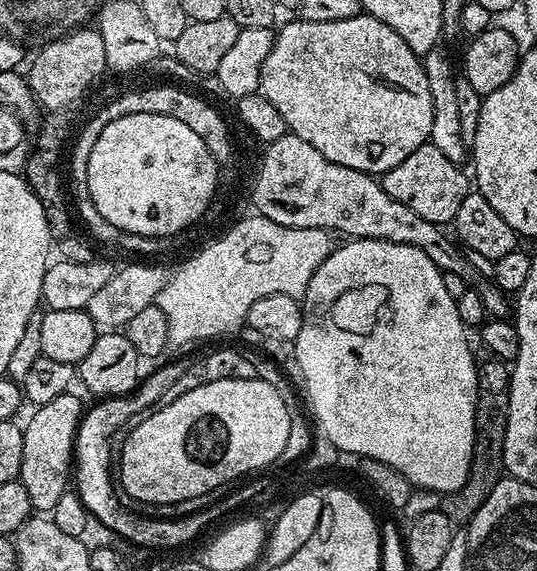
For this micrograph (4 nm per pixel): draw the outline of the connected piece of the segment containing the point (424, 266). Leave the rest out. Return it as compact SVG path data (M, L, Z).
M356 238L346 240L316 268L308 284L302 304L302 327L294 338L296 360L300 360L300 381L306 385L306 394L310 397L310 410L318 421L318 430L336 446L343 455L358 454L362 458L380 460L396 472L400 472L409 481L411 487L419 491L434 491L445 496L454 494L464 484L470 471L470 461L474 455L474 417L478 407L478 368L474 354L470 351L470 342L466 339L468 327L461 322L457 311L457 298L448 296L444 289L444 273L420 248L408 244L385 242L375 238Z

